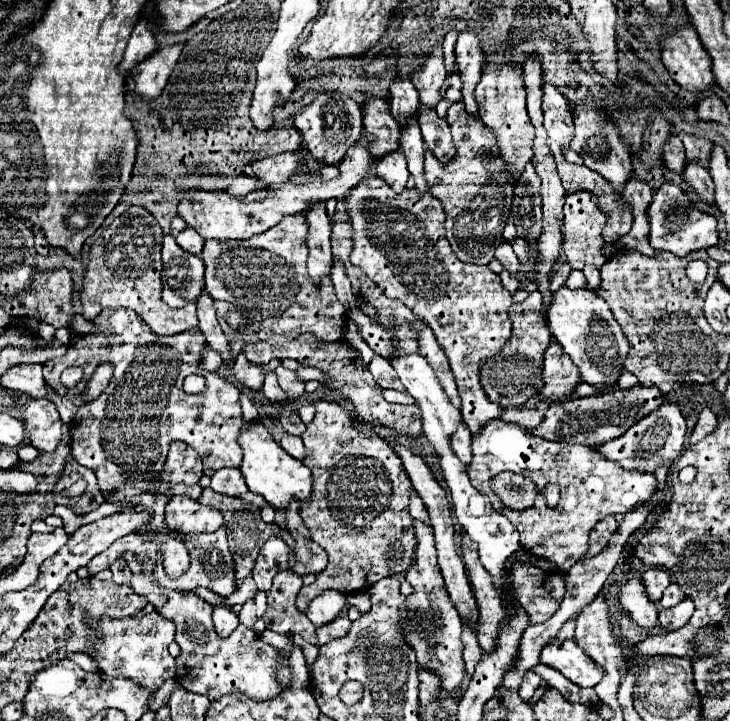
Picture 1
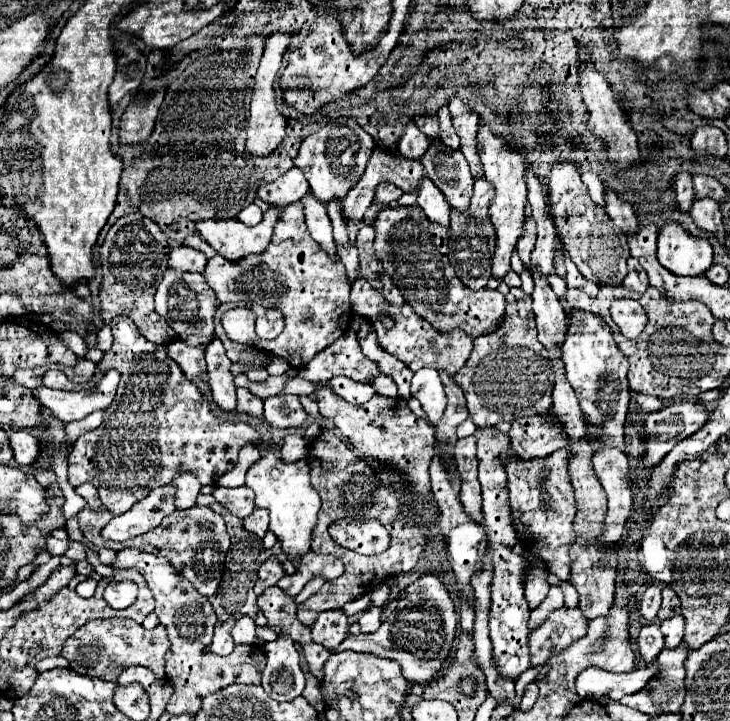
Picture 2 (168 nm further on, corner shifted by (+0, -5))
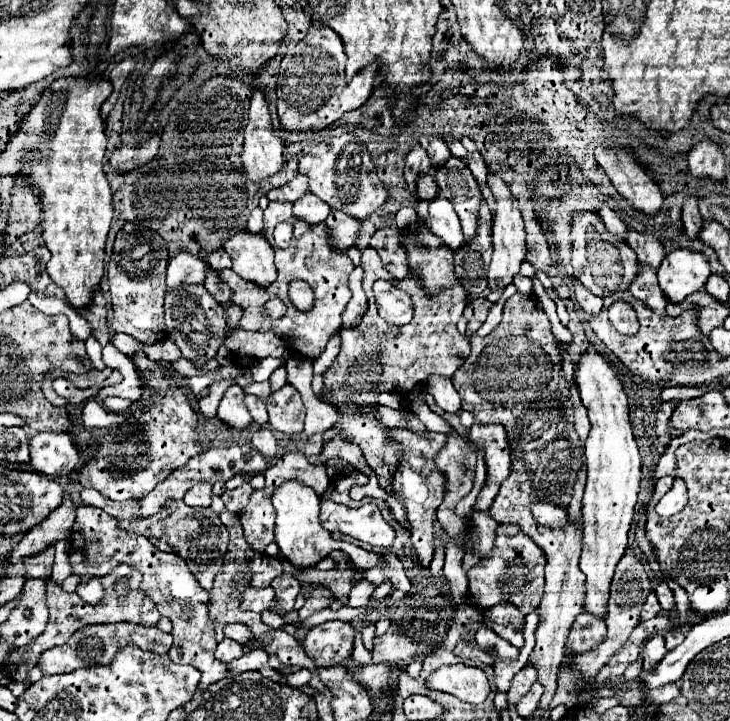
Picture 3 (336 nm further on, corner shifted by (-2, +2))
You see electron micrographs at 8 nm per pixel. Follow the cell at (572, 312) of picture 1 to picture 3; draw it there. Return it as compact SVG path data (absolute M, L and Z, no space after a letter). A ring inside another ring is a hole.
M588 345L576 363L574 375L582 405L588 409L588 419L592 425L584 447L588 467L588 483L582 501L584 533L580 555L580 569L586 575L584 607L594 615L604 617L614 569L628 545L628 529L640 487L640 455L628 419L628 397L614 365L606 361L604 355L594 349L594 345Z

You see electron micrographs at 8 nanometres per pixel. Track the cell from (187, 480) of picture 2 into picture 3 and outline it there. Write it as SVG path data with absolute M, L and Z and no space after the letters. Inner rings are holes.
M196 483L184 495L184 503L190 505L190 507L208 507L210 505L210 495L212 495L212 485L210 483Z

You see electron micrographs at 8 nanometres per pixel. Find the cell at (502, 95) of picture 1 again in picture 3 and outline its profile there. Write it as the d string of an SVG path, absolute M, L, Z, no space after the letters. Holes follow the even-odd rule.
M488 171L488 185L494 193L496 199L496 213L492 215L492 241L494 241L494 255L488 267L488 287L494 291L498 287L506 287L508 283L512 283L512 277L520 271L520 265L524 261L526 255L526 233L524 233L524 221L522 221L522 213L518 209L518 199L510 193L508 183L496 173L496 171Z

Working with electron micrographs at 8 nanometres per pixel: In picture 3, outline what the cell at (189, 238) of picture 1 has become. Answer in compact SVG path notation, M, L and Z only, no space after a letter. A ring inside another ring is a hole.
M178 251L178 255L170 257L168 265L168 289L178 289L182 283L202 283L206 279L206 261L190 255L188 251Z

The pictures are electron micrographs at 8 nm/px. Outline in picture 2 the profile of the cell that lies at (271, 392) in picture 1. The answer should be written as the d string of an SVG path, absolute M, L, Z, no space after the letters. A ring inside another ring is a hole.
M278 394L264 400L264 418L272 428L300 428L308 414L298 396Z

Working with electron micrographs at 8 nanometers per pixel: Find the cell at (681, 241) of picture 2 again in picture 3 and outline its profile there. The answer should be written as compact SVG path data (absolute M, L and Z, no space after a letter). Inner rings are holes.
M674 247L664 255L656 273L664 295L680 303L686 295L704 287L710 275L710 263L700 251Z

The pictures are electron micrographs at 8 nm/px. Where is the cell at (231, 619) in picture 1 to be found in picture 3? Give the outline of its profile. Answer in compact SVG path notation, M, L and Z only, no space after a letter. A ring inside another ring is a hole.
M222 639L222 641L218 643L216 659L230 663L230 661L242 657L242 655L244 655L244 647L242 647L240 643L236 643L236 641L232 641L232 639Z

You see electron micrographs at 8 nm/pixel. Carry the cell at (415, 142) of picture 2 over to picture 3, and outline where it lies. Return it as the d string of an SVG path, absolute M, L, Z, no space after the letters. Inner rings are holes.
M416 143L416 145L410 149L410 153L406 155L406 165L404 165L404 177L406 177L406 183L410 185L410 191L412 191L412 193L416 193L416 191L414 191L416 177L418 177L420 173L428 173L428 171L430 171L430 159L428 159L428 155L426 155L426 149L424 149L420 143Z

